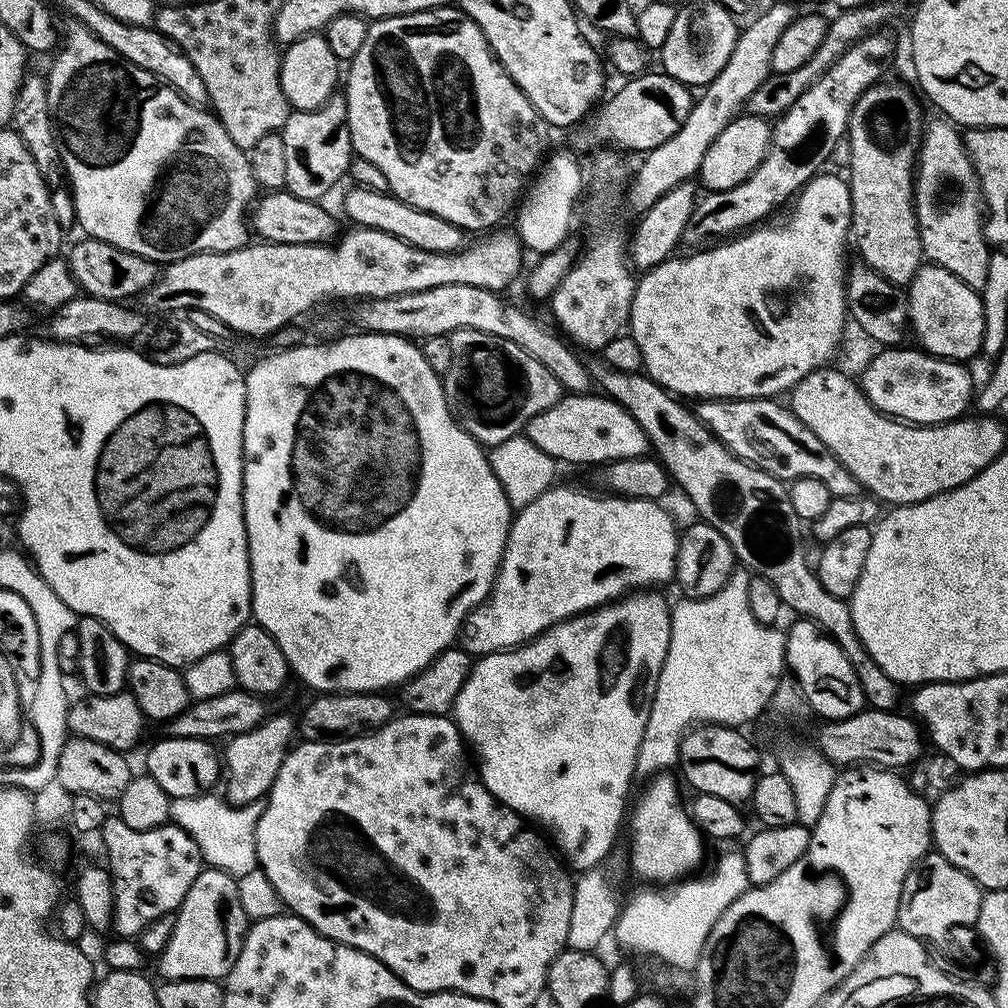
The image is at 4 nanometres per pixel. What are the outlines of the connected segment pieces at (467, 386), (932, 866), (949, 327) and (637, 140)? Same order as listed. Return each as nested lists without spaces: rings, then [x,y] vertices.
[[[465,328],[451,333],[448,341],[454,354],[450,370],[442,377],[444,397],[457,422],[481,446],[506,442],[506,438],[521,435],[534,414],[542,414],[542,410],[560,400],[562,389],[558,378],[514,342]]]
[[[930,850],[904,879],[896,915],[899,931],[921,942],[936,940],[939,936],[947,937],[954,926],[975,925],[981,897],[982,889],[966,873],[946,862],[940,852]]]
[[[928,262],[919,268],[911,284],[907,285],[908,298],[908,322],[911,335],[916,335],[915,343],[931,356],[940,356],[944,360],[968,362],[972,355],[980,352],[980,343],[984,333],[984,315],[982,314],[982,302],[977,289],[966,286],[950,270],[940,268],[937,264]]]
[[[645,70],[641,76],[625,79],[624,85],[612,97],[609,95],[603,101],[604,106],[597,107],[591,113],[587,121],[588,128],[581,127],[581,132],[576,136],[578,147],[592,148],[596,140],[601,140],[604,144],[613,144],[614,147],[625,148],[628,152],[647,154],[662,146],[662,142],[674,138],[674,134],[678,134],[692,109],[693,89],[670,78],[663,70],[652,71]]]

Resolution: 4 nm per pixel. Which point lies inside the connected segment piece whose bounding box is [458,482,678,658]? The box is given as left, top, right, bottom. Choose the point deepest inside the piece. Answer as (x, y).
(570, 551)

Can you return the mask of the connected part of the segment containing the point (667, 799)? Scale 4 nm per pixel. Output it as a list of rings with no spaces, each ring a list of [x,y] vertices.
[[[661,774],[651,777],[645,783],[648,785],[645,786],[644,793],[637,798],[636,805],[635,800],[631,805],[630,819],[626,824],[626,852],[630,857],[631,875],[636,875],[640,880],[648,880],[644,882],[652,886],[668,886],[691,877],[697,871],[695,868],[704,860],[705,837],[692,820],[686,800],[684,804],[680,797],[681,785],[677,777],[673,776]]]

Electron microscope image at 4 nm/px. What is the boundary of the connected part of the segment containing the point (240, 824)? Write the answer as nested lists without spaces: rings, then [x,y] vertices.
[[[220,794],[175,798],[170,806],[170,820],[186,830],[186,834],[190,834],[194,842],[198,842],[198,850],[209,867],[221,869],[239,878],[259,867],[256,830],[258,818],[266,804],[267,801],[263,799],[255,800],[246,807],[234,807]]]

